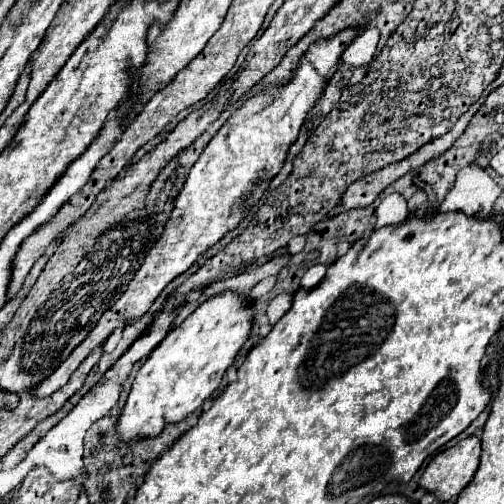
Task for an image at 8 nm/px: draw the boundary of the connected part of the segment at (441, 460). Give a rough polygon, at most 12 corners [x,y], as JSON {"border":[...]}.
{"border":[[479,437],[439,451],[419,485],[457,497],[479,467]]}

